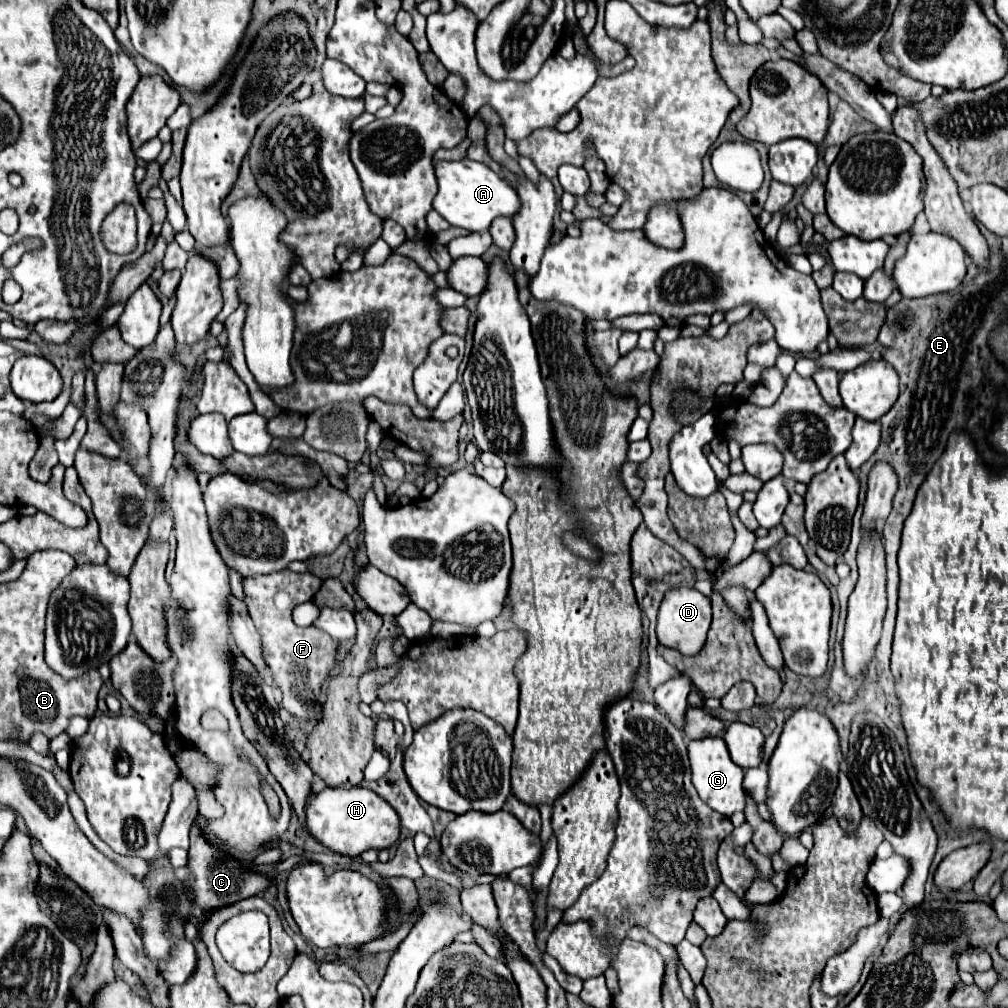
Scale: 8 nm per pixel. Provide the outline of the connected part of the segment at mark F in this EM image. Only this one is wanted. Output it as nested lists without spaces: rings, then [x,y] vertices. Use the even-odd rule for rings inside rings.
[[[289,569],[243,581],[249,615],[263,637],[265,663],[273,671],[273,679],[283,691],[281,707],[291,715],[309,719],[313,723],[319,719],[319,709],[315,709],[315,705],[321,695],[321,685],[335,667],[337,645],[329,639],[329,635],[315,627],[297,627],[291,619],[291,611],[297,603],[311,601],[319,589],[319,583],[319,577],[313,573],[293,573]]]

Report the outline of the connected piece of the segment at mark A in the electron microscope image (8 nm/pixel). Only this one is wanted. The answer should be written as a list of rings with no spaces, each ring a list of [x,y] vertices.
[[[461,159],[461,161],[443,161],[435,165],[435,175],[439,191],[433,199],[433,209],[447,219],[453,227],[463,227],[467,231],[487,231],[497,217],[513,219],[521,207],[517,191],[505,183],[495,171],[485,163]]]

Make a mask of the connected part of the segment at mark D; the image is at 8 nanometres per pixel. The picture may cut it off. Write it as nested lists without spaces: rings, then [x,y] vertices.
[[[675,587],[675,589],[667,591],[667,595],[663,597],[663,603],[659,607],[659,615],[657,615],[657,637],[659,637],[661,645],[677,649],[683,655],[695,655],[707,639],[709,625],[711,625],[709,597],[705,597],[697,589],[689,589],[689,587]]]

